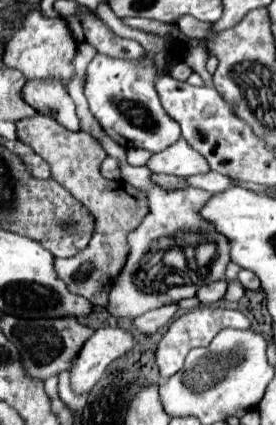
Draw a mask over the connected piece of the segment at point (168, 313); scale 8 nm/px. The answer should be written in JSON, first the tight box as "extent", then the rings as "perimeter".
{"extent":[133,304,179,336],"perimeter":[[[169,304],[169,306],[151,310],[151,312],[143,314],[143,316],[139,316],[139,318],[135,318],[133,326],[135,326],[137,332],[141,332],[145,336],[153,336],[161,326],[169,324],[177,312],[179,312],[179,306],[177,304]]]}

